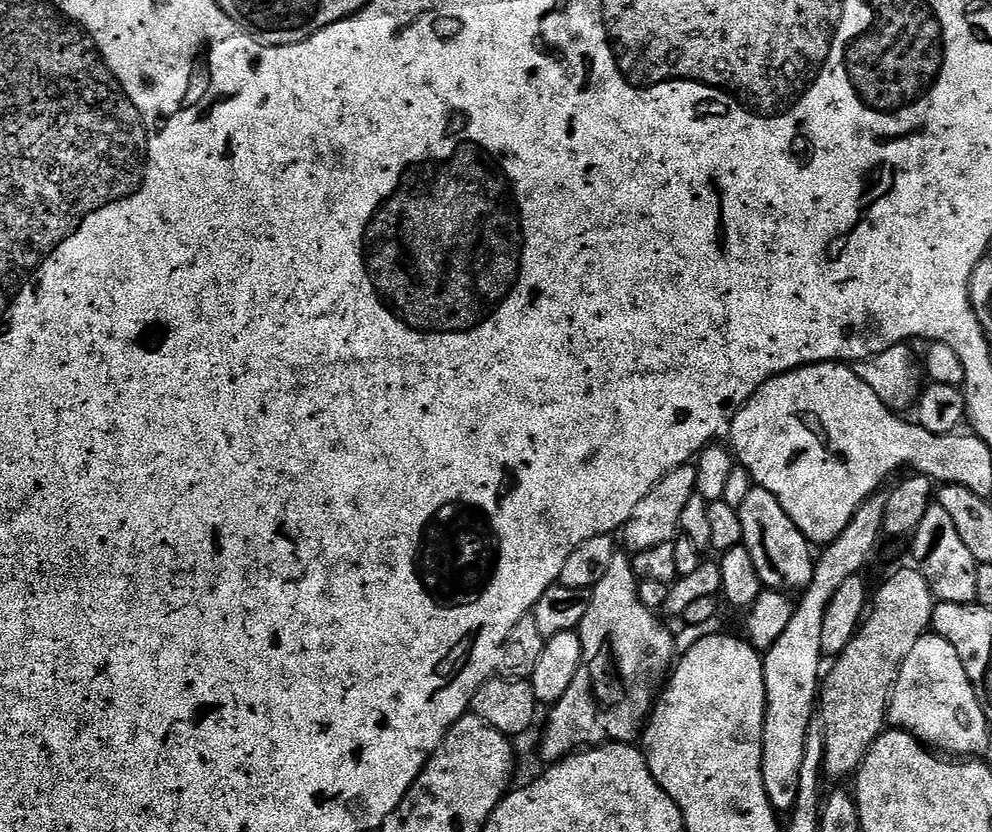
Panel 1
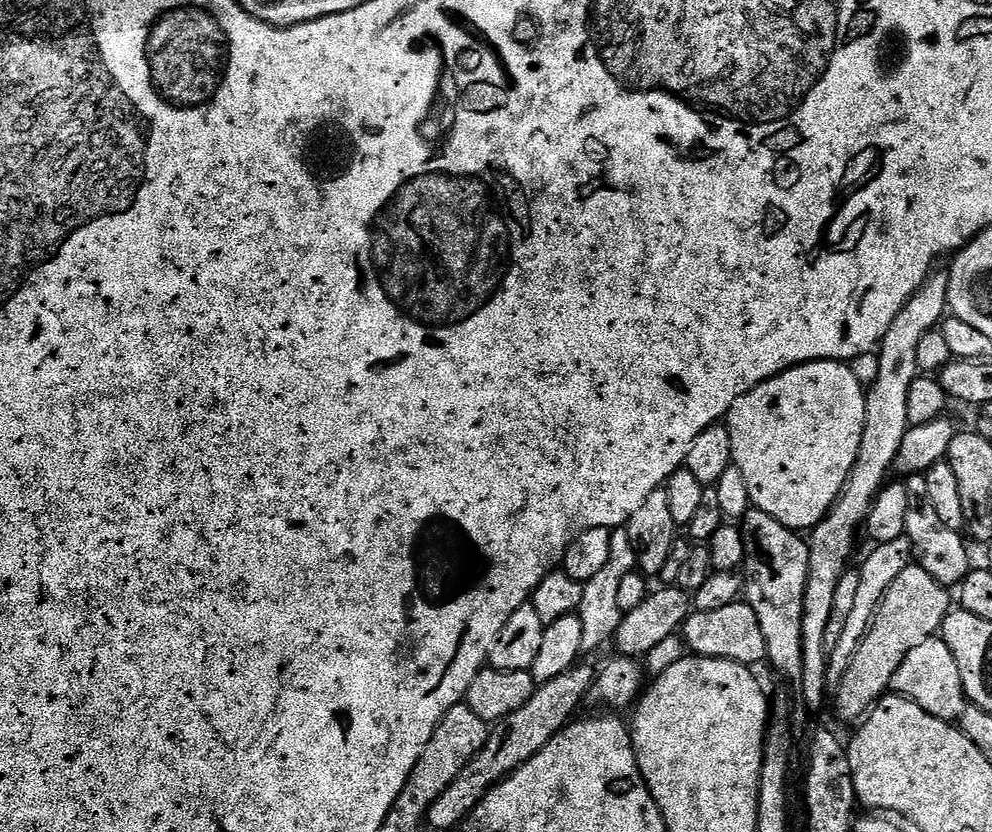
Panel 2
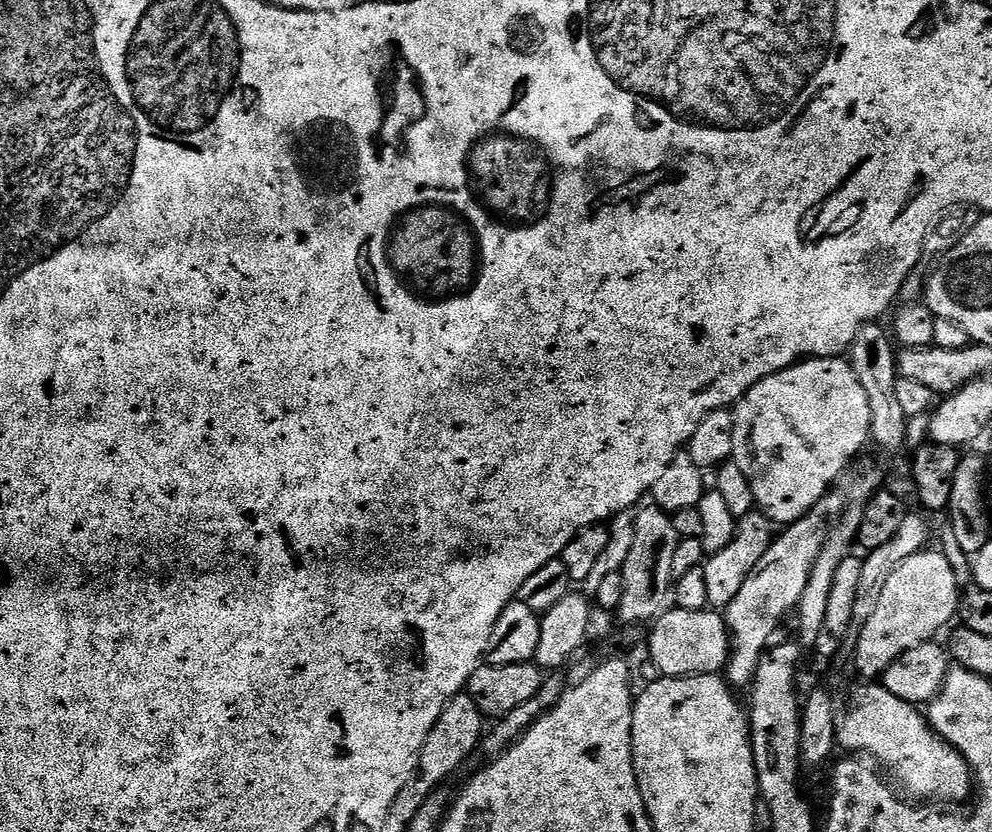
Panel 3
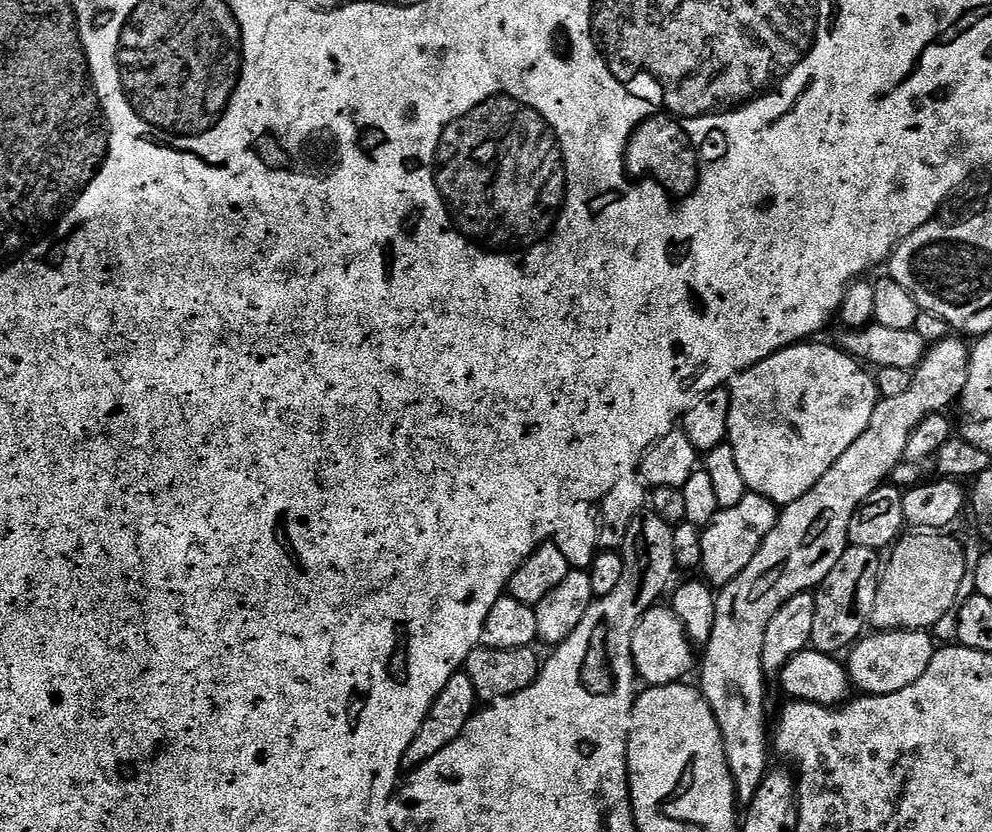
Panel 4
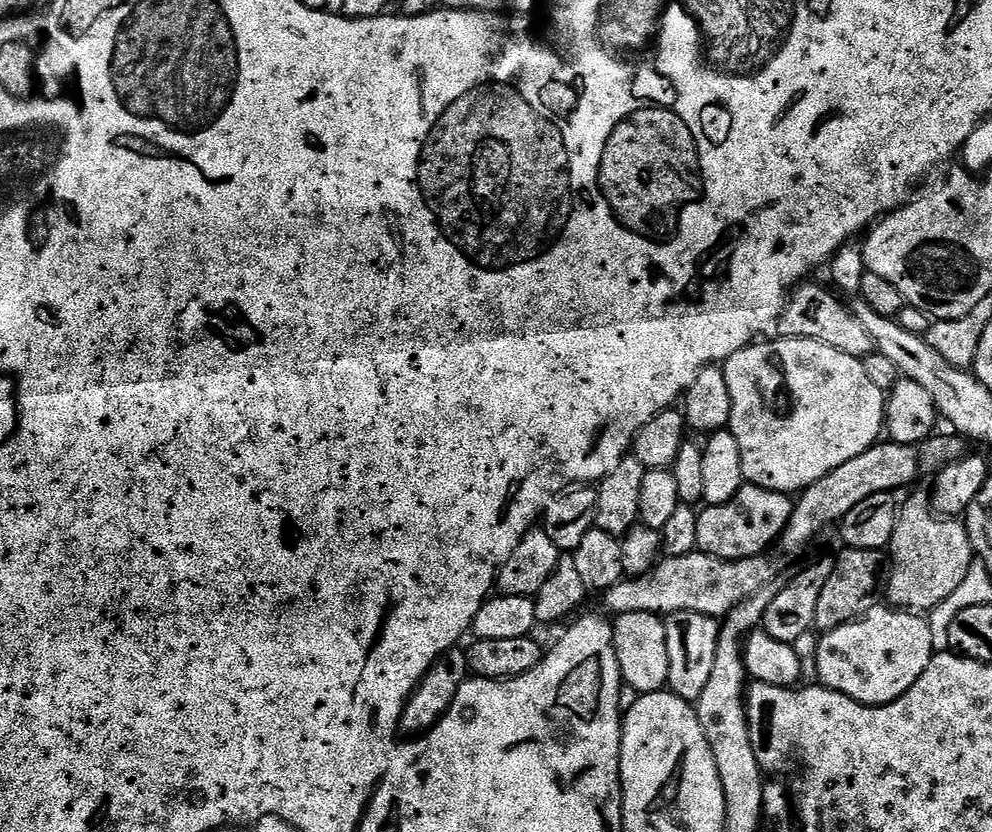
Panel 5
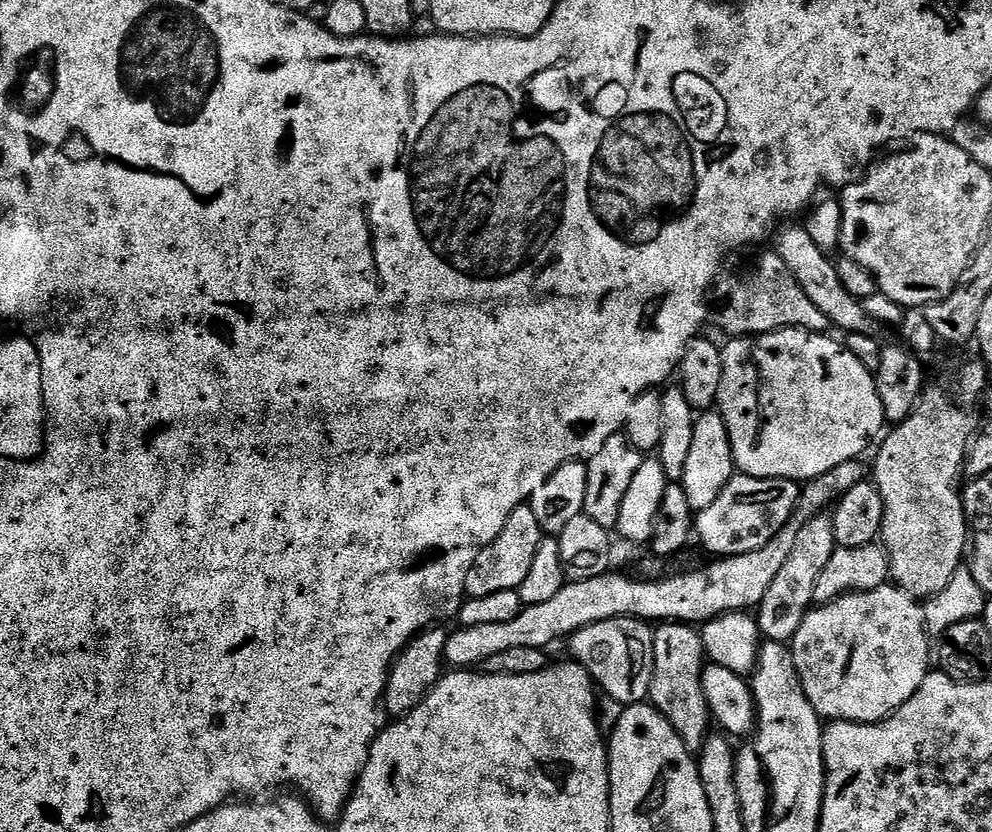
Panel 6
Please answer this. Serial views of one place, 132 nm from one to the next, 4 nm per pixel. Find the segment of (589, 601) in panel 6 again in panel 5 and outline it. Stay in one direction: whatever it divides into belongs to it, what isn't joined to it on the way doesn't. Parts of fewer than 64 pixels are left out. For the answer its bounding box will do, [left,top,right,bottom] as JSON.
[602,435,966,618]

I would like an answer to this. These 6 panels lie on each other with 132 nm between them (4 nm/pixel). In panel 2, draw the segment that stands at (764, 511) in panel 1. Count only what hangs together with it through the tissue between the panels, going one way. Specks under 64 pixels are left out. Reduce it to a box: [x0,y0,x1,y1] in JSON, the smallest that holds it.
[742,510,810,682]

